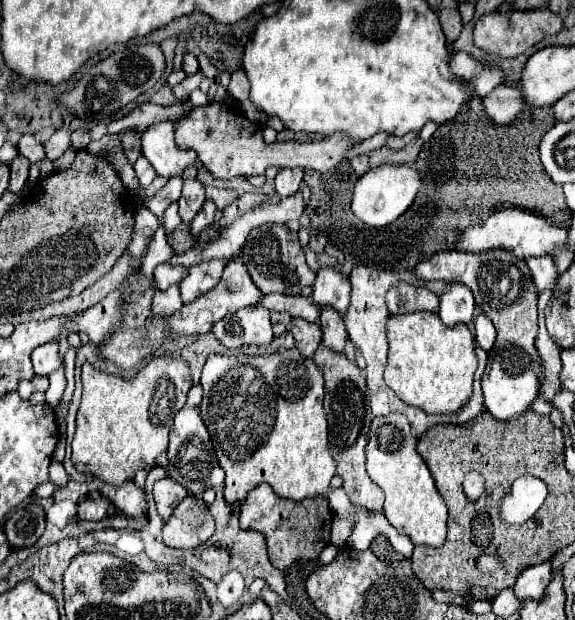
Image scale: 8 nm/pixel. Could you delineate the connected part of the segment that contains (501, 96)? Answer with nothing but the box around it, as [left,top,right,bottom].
[482,84,526,124]

